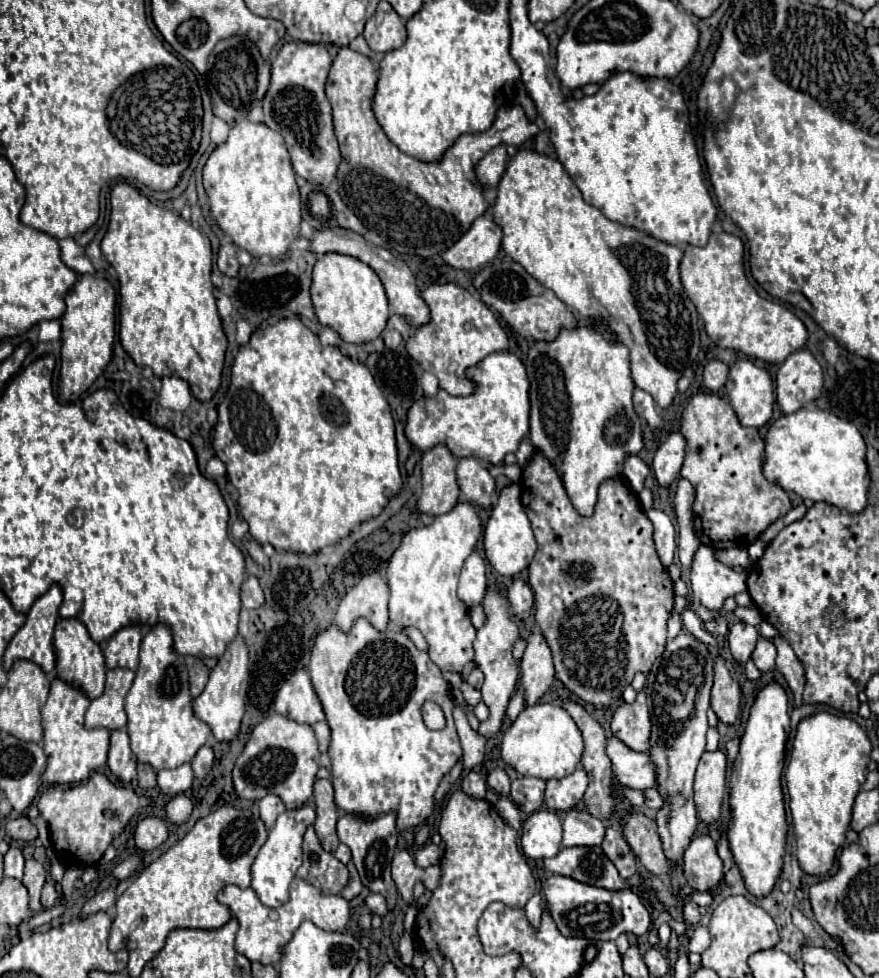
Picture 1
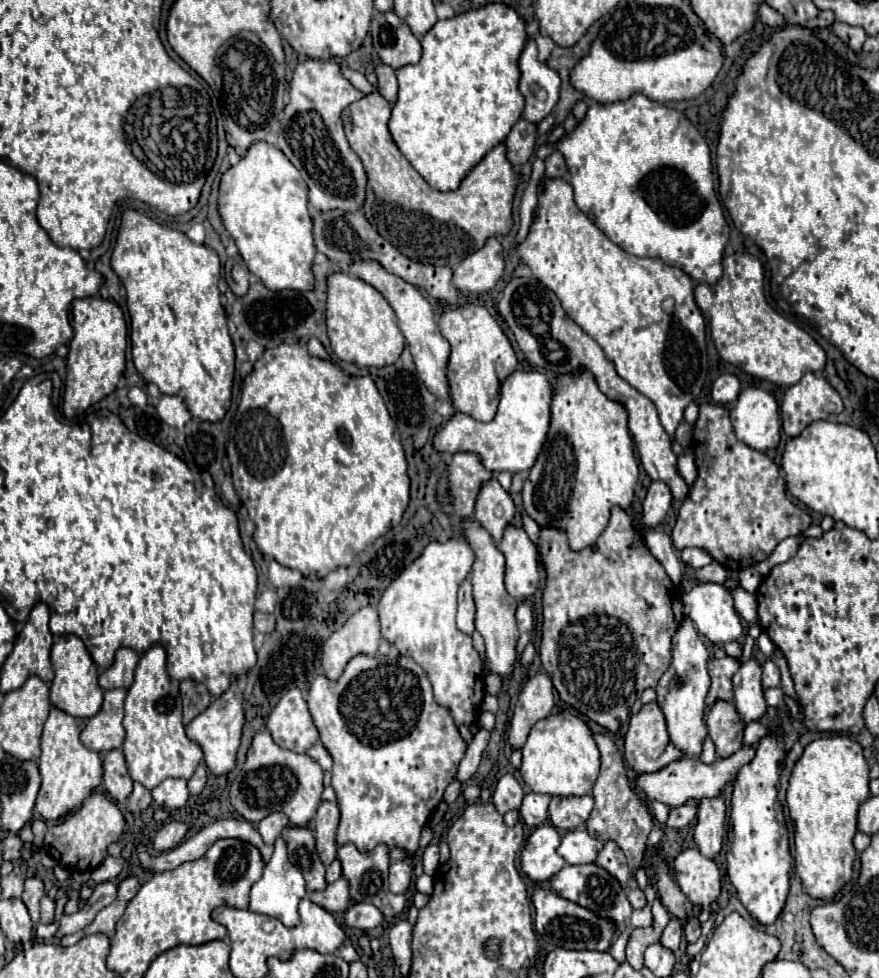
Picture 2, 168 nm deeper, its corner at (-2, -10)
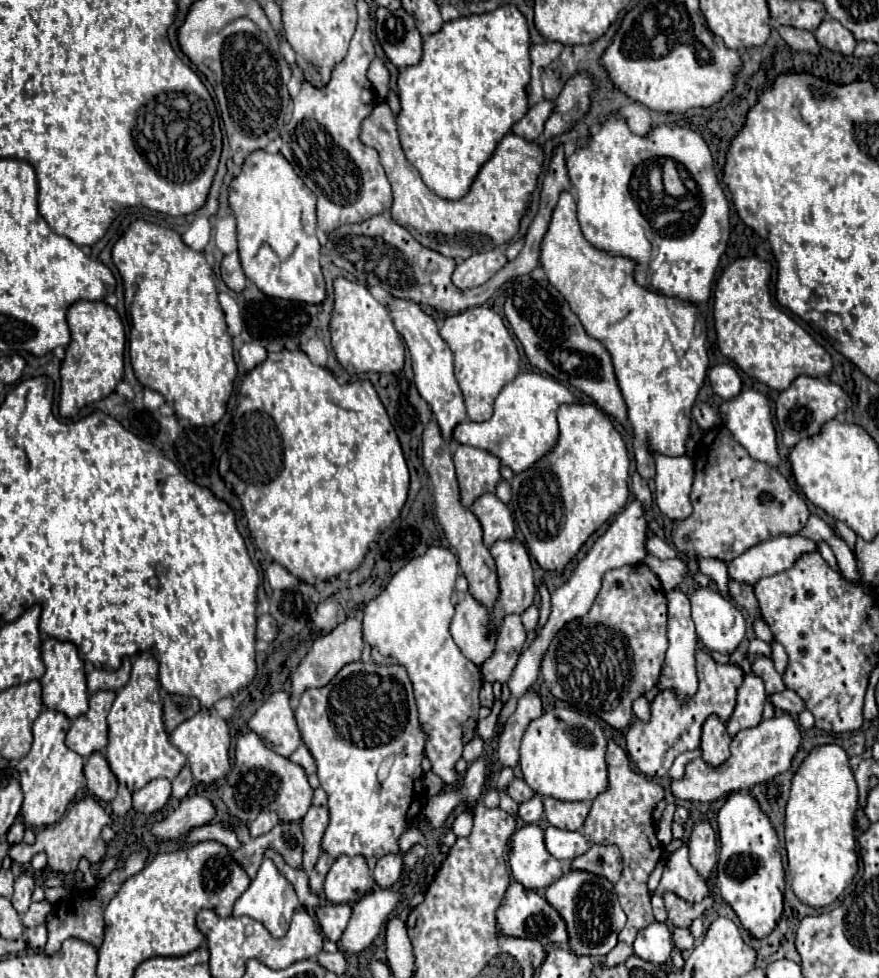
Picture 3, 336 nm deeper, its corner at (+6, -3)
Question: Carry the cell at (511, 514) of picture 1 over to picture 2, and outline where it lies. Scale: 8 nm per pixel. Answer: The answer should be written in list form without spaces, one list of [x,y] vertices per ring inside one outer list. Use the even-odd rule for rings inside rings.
[[[507,526],[497,550],[505,556],[505,586],[515,602],[525,602],[539,588],[537,550],[523,528]]]

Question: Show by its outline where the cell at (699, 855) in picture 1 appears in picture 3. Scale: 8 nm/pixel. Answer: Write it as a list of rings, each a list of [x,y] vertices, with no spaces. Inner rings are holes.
[[[681,845],[667,861],[663,869],[663,877],[657,893],[665,891],[677,893],[681,899],[689,903],[699,903],[709,895],[709,883],[699,875],[699,871],[689,863],[687,845]]]

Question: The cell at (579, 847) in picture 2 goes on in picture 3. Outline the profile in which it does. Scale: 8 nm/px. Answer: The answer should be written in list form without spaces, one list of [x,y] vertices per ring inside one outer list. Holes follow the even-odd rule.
[[[557,827],[545,829],[545,845],[559,861],[573,861],[589,849],[589,841],[581,831],[563,831]]]

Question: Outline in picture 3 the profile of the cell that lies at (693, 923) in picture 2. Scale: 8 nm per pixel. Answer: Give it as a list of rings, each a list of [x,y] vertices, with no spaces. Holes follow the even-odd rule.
[[[675,927],[675,931],[673,931],[673,941],[675,941],[675,945],[677,945],[681,951],[691,949],[693,943],[695,943],[695,939],[693,939],[693,935],[691,935],[691,931],[689,931],[687,927]]]

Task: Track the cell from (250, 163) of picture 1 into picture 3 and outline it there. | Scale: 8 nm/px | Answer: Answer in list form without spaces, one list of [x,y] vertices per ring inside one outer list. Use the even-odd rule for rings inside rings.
[[[263,149],[247,155],[241,173],[231,179],[229,185],[229,207],[237,221],[237,243],[239,257],[245,275],[269,297],[295,299],[305,303],[321,303],[325,299],[325,281],[319,265],[322,246],[316,235],[316,200],[309,187],[297,177],[293,167],[281,153],[267,153]]]

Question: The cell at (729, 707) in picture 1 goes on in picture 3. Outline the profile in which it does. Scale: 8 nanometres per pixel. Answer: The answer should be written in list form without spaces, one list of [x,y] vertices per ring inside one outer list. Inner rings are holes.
[[[711,715],[705,721],[703,735],[701,735],[703,759],[709,765],[721,765],[723,761],[729,759],[729,743],[731,743],[731,737],[727,733],[725,723],[717,715]]]

